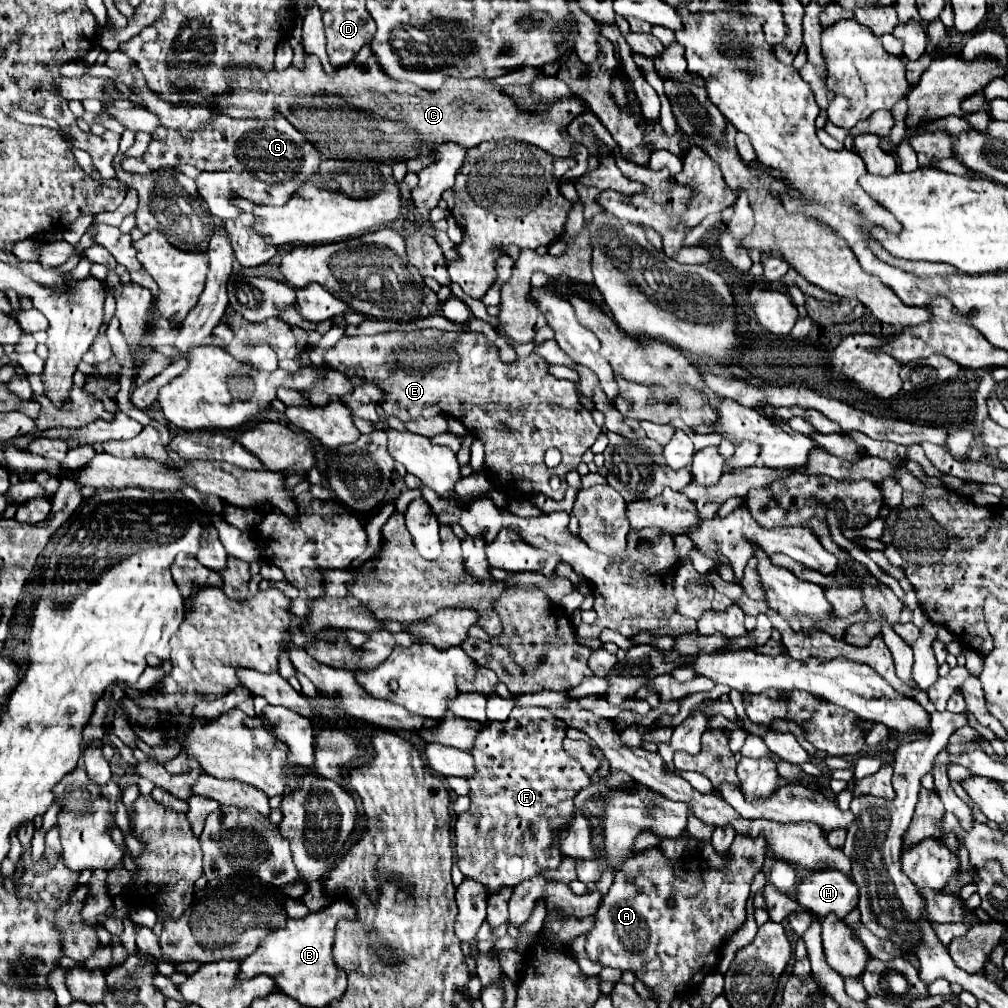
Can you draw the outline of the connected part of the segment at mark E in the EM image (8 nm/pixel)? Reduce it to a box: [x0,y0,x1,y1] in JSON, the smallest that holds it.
[324,330,602,500]

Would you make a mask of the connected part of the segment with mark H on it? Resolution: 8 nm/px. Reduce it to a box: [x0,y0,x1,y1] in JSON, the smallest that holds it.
[794,870,858,918]

